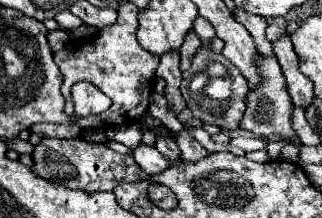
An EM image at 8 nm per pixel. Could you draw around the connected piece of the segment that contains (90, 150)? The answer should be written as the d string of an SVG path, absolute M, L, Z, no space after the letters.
M43 137L33 151L33 167L31 171L55 185L63 185L69 189L81 189L87 193L97 191L111 191L123 181L141 181L149 179L147 173L141 171L141 167L133 161L129 155L121 155L111 151L109 147L101 143L91 143L81 137L77 139L51 139Z

